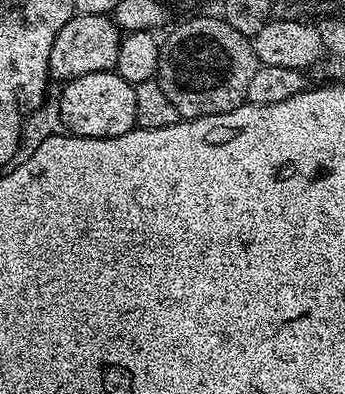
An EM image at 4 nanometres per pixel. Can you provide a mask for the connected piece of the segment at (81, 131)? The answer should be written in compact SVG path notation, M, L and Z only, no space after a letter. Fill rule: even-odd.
M114 70L89 72L66 83L59 98L59 114L76 138L116 138L136 129L137 100L135 87Z

